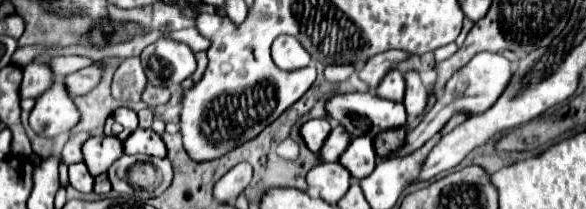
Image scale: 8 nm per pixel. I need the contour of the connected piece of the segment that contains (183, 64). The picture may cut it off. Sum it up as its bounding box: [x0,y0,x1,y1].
[141,38,195,86]

